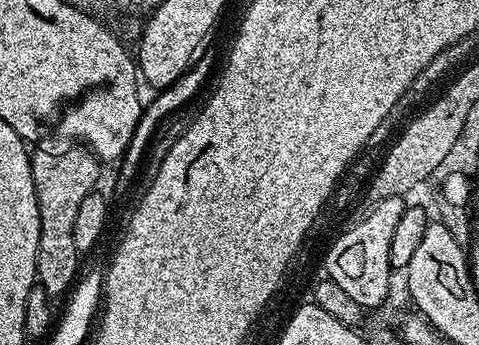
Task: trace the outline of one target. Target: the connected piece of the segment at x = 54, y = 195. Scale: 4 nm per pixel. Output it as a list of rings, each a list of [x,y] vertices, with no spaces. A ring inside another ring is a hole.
[[[72,148],[61,156],[60,162],[33,161],[32,175],[36,185],[36,199],[40,213],[40,235],[36,257],[36,280],[49,296],[67,295],[81,269],[81,251],[74,244],[74,223],[82,200],[97,189],[102,163],[87,148]],[[77,269],[77,270],[76,270]]]

